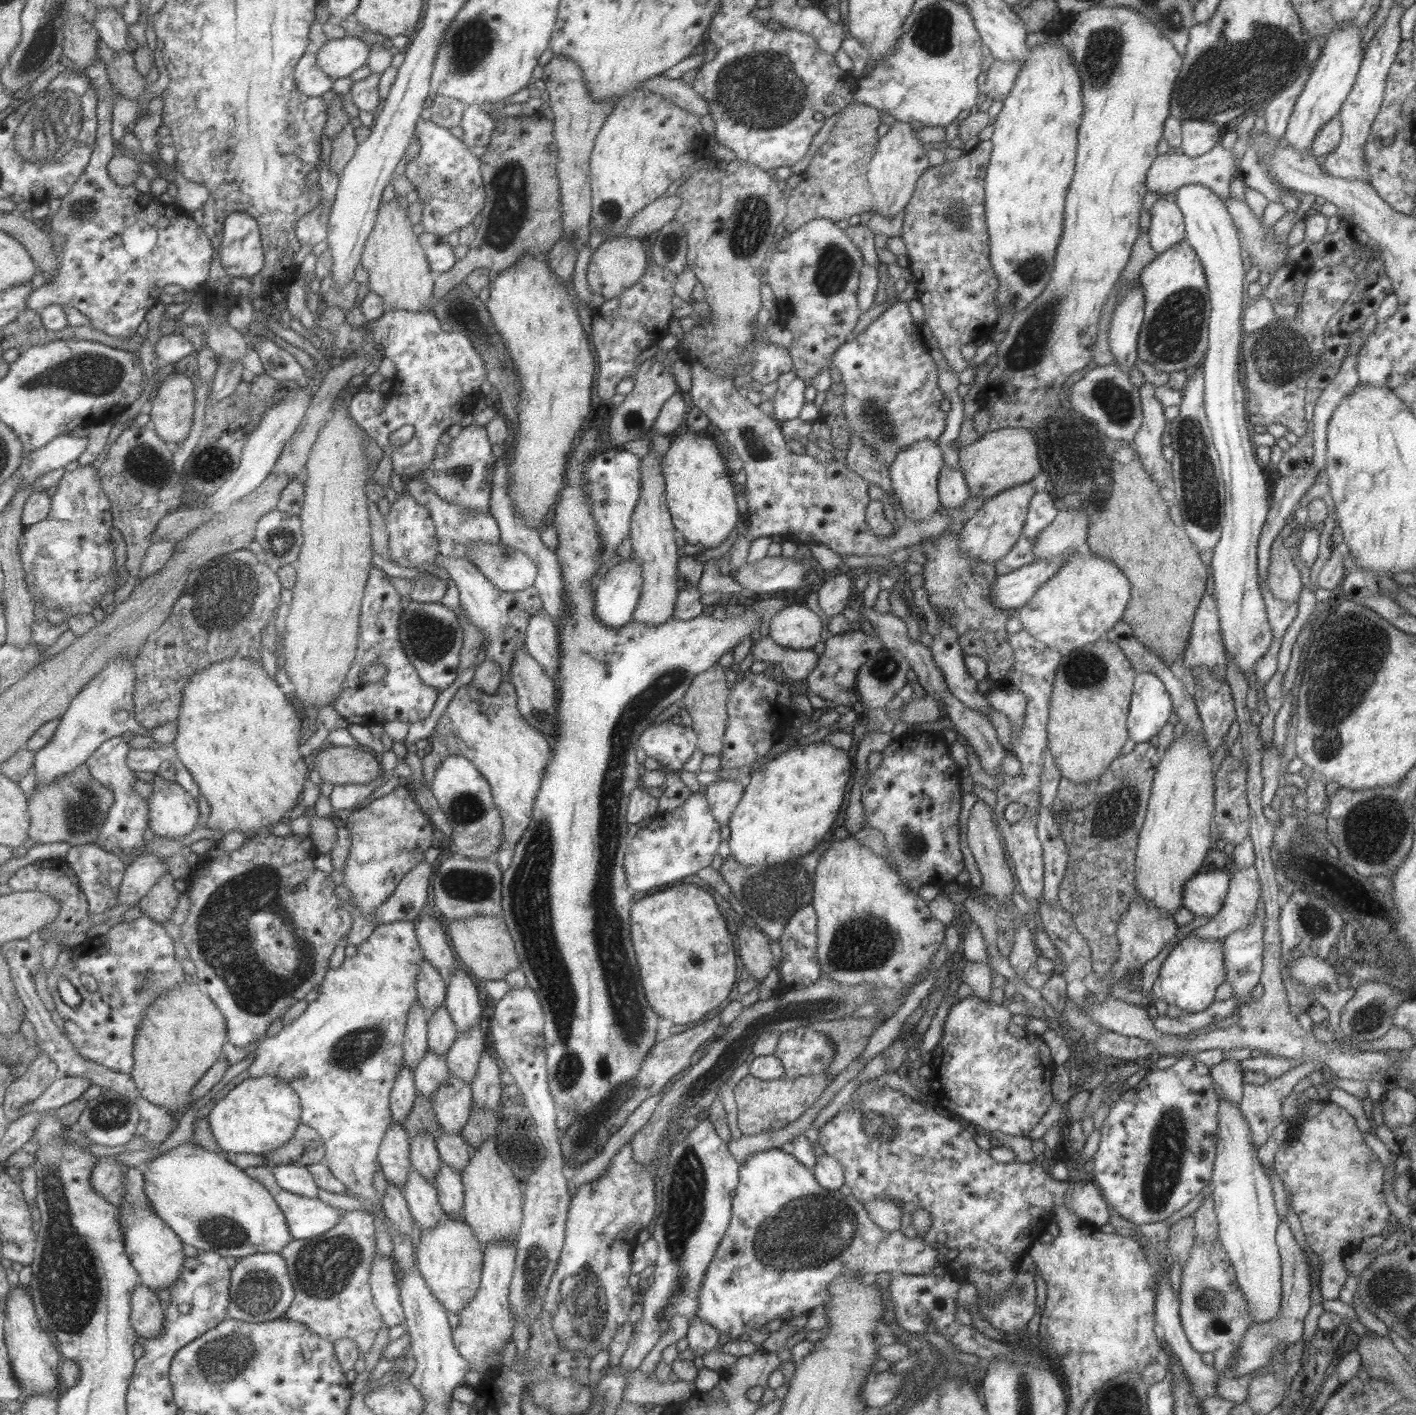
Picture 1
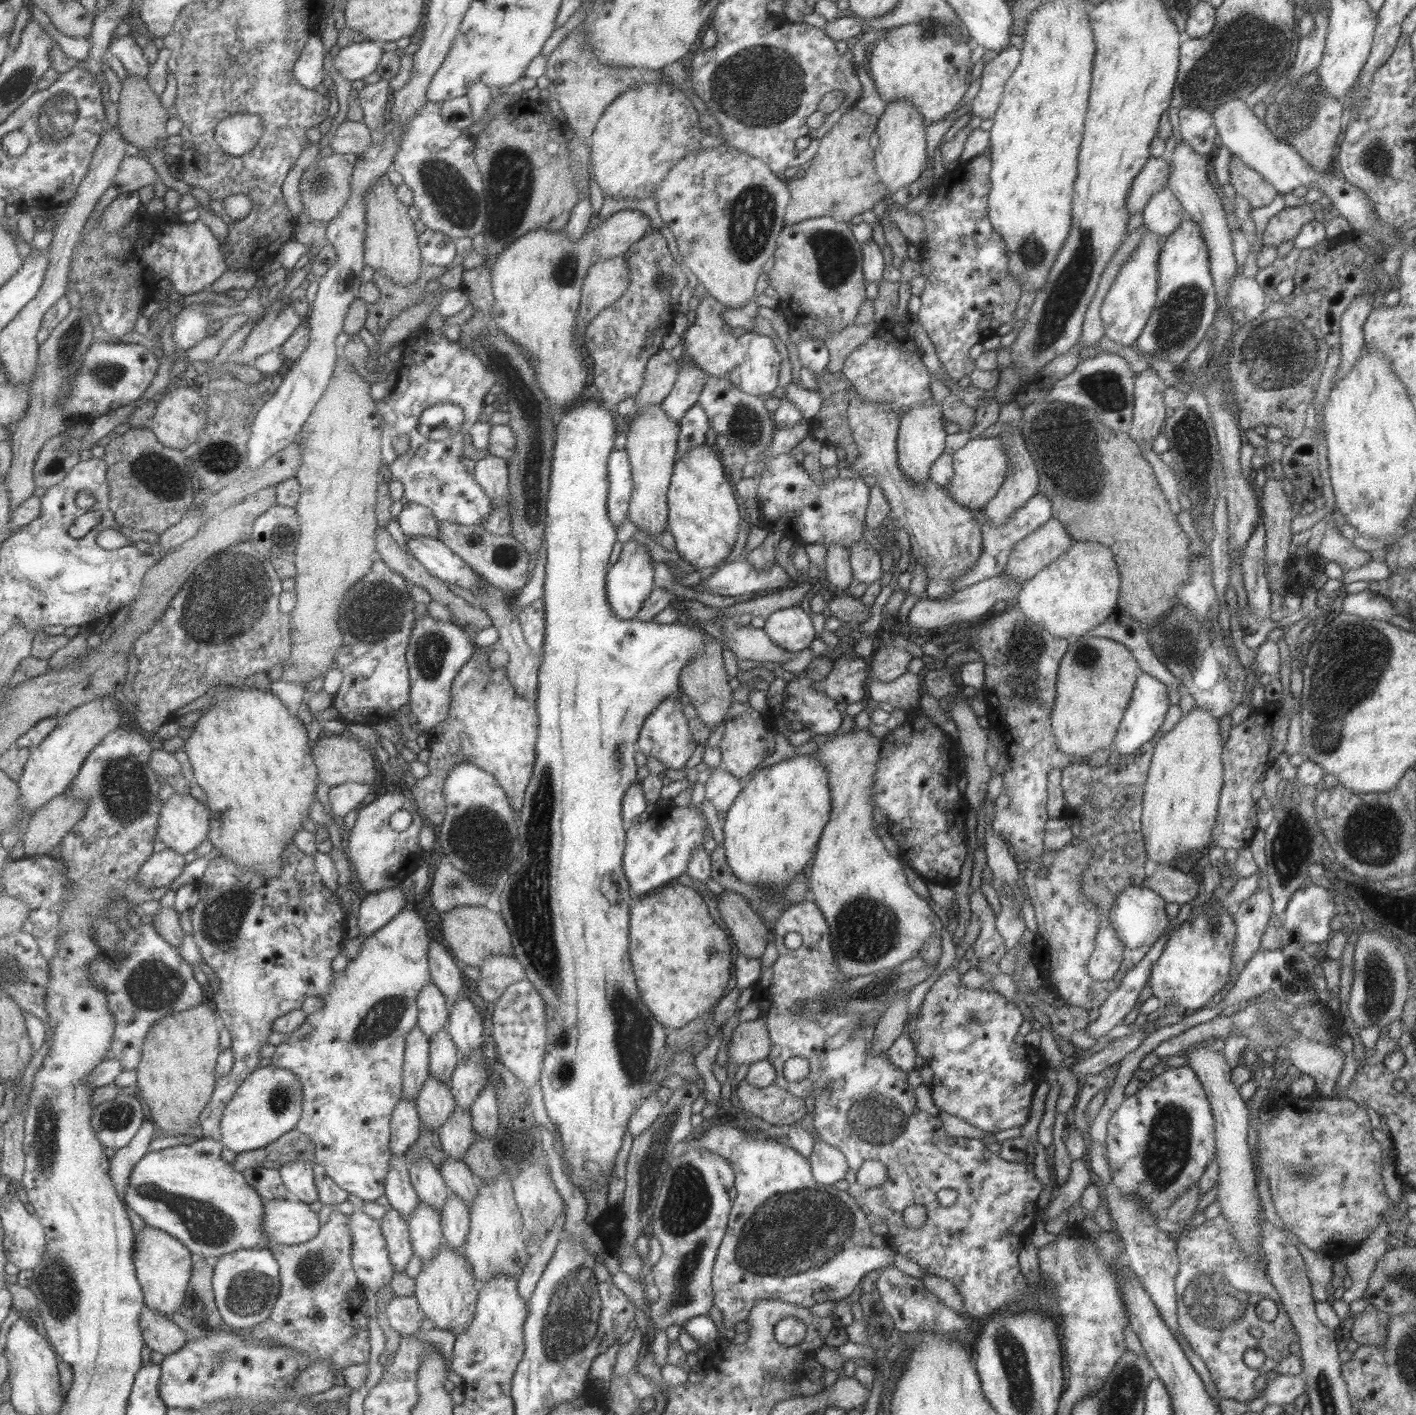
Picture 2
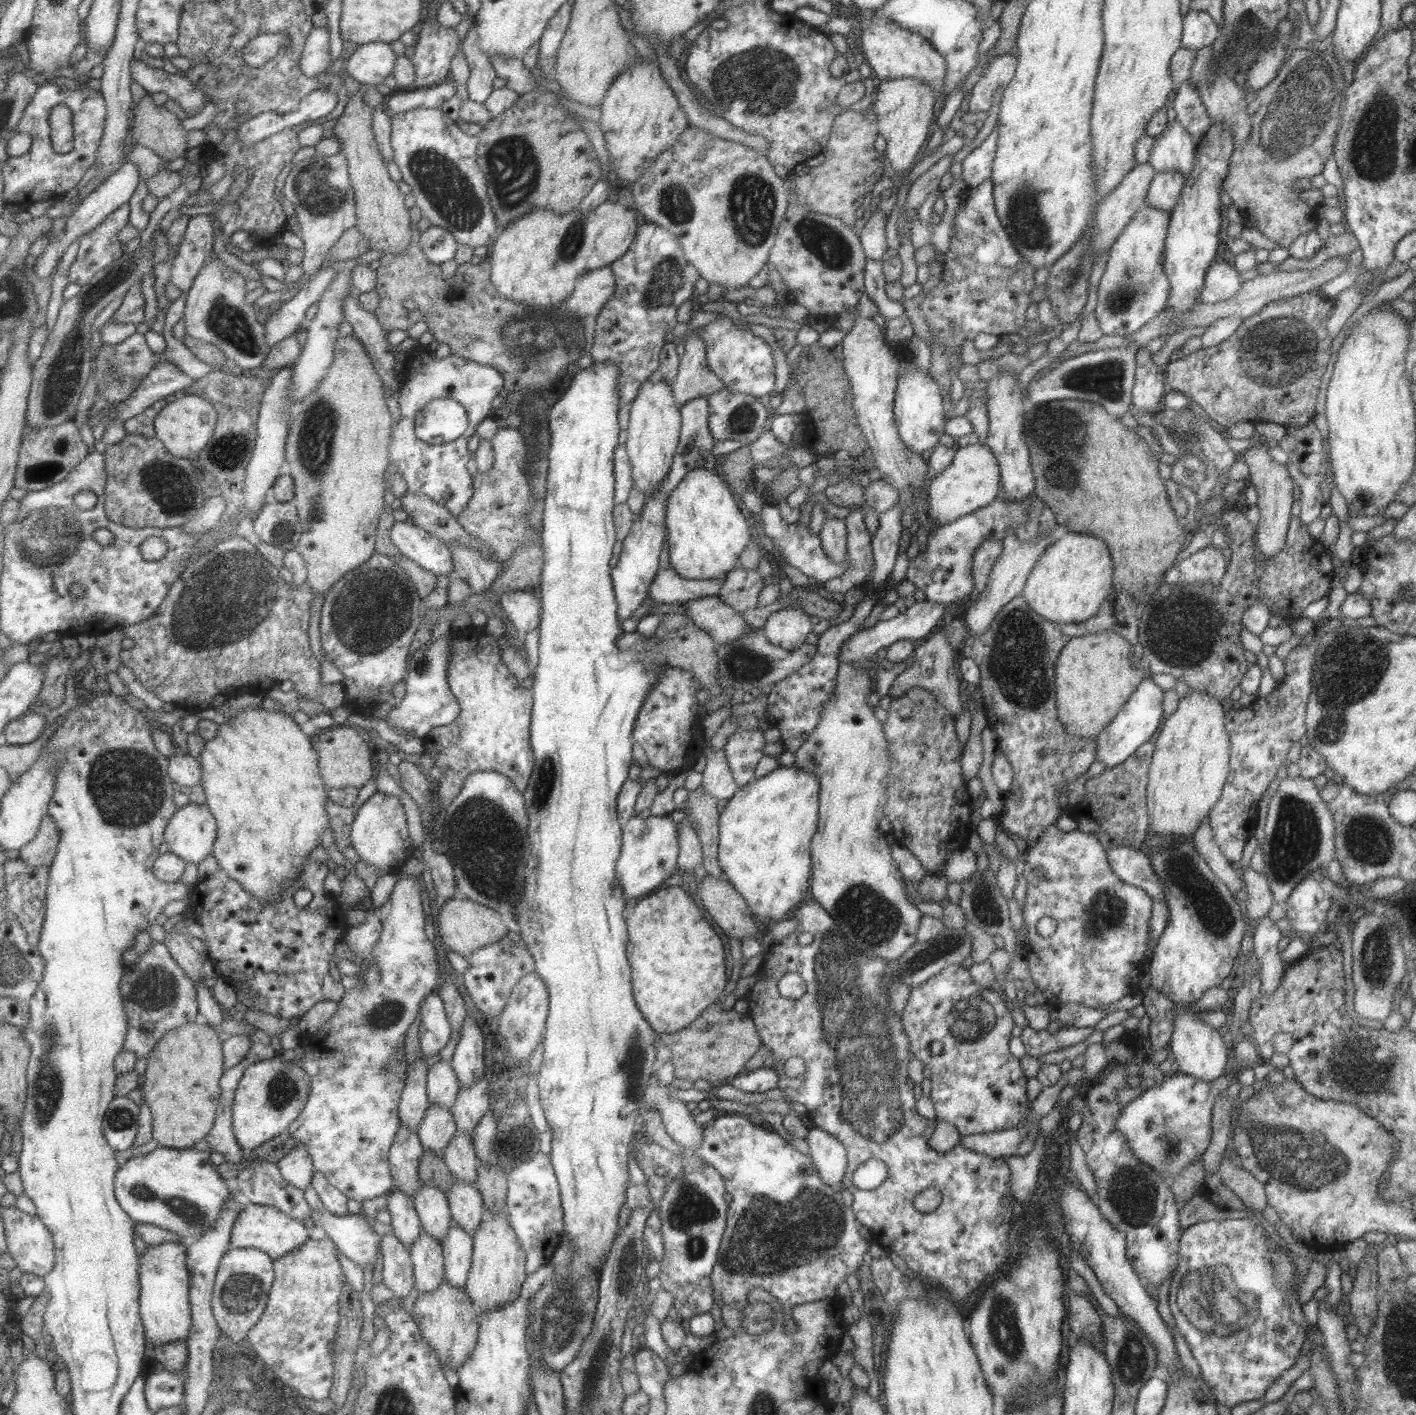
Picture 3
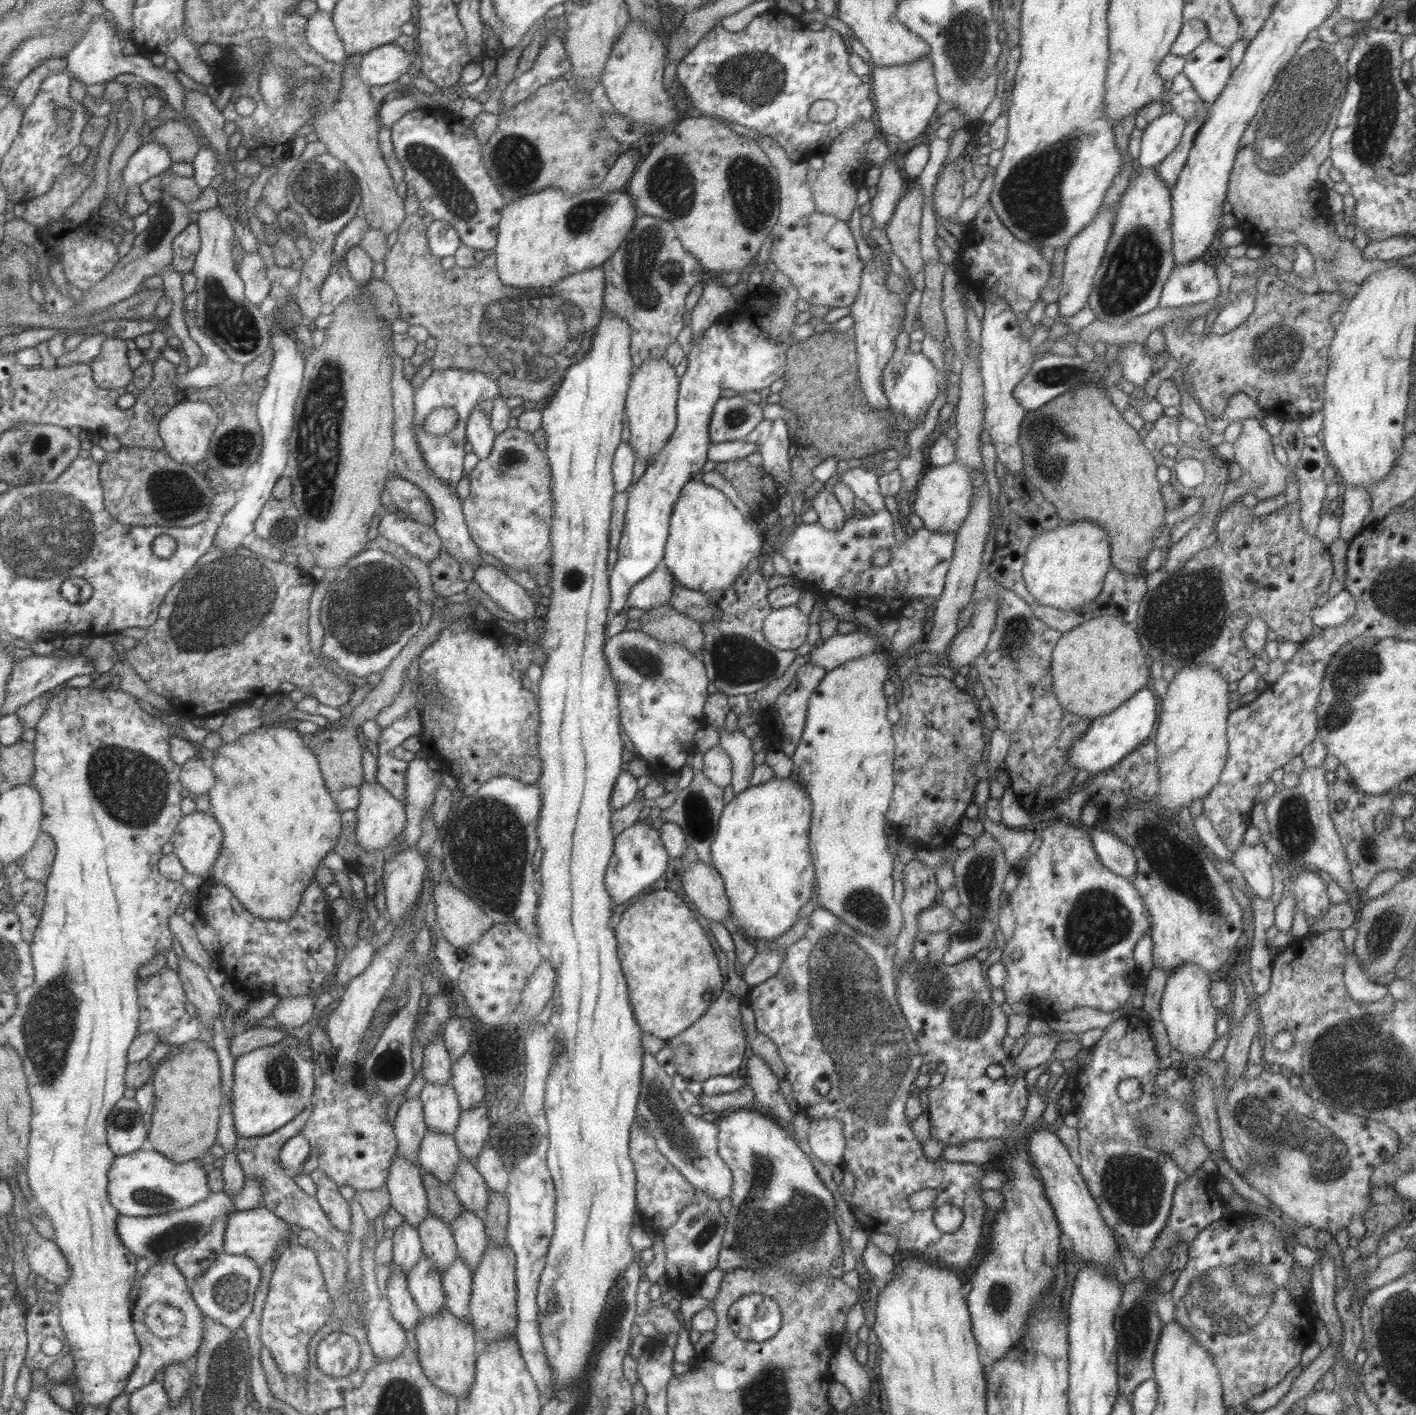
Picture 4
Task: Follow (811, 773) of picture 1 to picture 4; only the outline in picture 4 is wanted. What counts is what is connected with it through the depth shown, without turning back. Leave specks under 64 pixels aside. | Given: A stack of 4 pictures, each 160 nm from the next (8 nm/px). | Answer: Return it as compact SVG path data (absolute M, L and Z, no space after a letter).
M775 778L767 782L758 784L757 786L750 786L734 795L734 797L725 803L720 819L718 820L718 827L715 831L715 836L710 844L711 865L716 872L723 879L724 895L728 898L728 913L733 918L733 922L737 925L738 930L748 941L754 943L755 940L773 941L775 937L783 934L787 929L798 920L797 912L807 901L813 898L815 894L814 886L814 862L811 858L811 853L808 847L808 830L810 827L810 816L812 806L811 800L807 798L807 793L796 783L787 778Z

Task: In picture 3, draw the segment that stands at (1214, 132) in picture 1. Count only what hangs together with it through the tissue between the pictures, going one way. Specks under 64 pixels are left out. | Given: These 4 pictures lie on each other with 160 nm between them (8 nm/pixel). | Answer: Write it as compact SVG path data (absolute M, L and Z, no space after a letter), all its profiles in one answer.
M1181 83L1174 90L1168 105L1175 111L1176 122L1197 142L1209 130L1211 119L1198 92L1189 83Z

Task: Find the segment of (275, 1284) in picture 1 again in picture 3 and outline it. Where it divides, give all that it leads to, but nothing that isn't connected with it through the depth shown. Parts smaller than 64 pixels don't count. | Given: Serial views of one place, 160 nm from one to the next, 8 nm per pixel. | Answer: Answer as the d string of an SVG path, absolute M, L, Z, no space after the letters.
M228 1248L221 1257L214 1276L210 1309L220 1332L233 1343L239 1345L239 1341L246 1338L247 1331L259 1320L259 1317L264 1312L264 1306L267 1302L267 1295L273 1279L272 1260L265 1252L257 1250L257 1248Z

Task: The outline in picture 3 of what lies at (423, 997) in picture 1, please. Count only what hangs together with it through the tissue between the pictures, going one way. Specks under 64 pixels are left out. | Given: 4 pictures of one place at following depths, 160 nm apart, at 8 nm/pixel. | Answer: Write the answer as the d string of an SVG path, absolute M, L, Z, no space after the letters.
M436 990L424 998L420 1017L418 1028L420 1049L425 1057L431 1057L445 1048L449 1034L451 1034L441 997Z

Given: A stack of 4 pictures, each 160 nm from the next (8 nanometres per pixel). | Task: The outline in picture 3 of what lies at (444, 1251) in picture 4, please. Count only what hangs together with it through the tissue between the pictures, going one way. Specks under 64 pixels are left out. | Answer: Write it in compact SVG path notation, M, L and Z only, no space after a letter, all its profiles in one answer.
M420 1182L420 1188L414 1192L412 1201L421 1224L420 1231L441 1244L451 1221L446 1195L431 1186L430 1182Z

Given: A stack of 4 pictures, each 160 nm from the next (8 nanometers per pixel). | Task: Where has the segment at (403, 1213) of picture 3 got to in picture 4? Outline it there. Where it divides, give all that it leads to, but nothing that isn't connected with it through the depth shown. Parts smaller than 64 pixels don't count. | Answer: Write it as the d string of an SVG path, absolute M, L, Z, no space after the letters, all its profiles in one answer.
M401 1222L392 1236L392 1264L396 1264L403 1272L409 1272L422 1255L422 1244L417 1230Z

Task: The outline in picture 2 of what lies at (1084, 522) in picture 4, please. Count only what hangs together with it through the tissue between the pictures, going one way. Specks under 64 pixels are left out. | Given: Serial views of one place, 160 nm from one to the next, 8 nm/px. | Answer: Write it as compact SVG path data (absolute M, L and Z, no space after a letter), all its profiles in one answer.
M1075 541L1066 548L1049 565L1039 570L1029 580L1023 582L1015 602L1019 606L1019 612L1031 624L1037 624L1041 630L1049 632L1055 638L1067 640L1068 638L1083 637L1091 628L1099 626L1107 615L1116 610L1119 596L1120 576L1115 564L1112 552L1102 544L1096 542Z

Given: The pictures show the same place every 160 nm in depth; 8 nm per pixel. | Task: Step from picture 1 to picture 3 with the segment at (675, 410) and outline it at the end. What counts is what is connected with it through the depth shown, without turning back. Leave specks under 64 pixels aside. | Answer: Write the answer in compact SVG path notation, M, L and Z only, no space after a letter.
M701 328L688 331L689 336L681 344L684 353L680 357L677 374L671 382L671 394L678 407L697 396L709 397L723 391L725 387L724 382L708 369L705 343L700 337L699 329Z

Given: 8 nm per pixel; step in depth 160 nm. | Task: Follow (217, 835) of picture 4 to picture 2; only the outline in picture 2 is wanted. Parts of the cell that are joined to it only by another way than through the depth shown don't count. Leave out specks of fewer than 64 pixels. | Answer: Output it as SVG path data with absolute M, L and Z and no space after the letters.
M174 793L162 804L158 836L167 849L181 855L195 850L207 839L211 812L206 803L189 794Z

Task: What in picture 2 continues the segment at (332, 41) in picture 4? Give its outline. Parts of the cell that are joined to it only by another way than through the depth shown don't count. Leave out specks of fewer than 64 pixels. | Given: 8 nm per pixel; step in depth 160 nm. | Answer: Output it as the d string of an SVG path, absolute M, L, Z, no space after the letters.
M316 31L306 40L294 62L294 77L305 88L315 88L326 74L323 71L323 51L321 36Z

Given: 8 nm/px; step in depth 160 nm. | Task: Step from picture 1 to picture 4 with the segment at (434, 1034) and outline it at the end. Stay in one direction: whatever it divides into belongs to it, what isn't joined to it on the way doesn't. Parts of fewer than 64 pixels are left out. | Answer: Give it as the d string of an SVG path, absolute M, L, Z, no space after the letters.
M425 1083L419 1096L423 1107L426 1129L433 1133L454 1135L460 1109L455 1091L451 1085L431 1085Z

